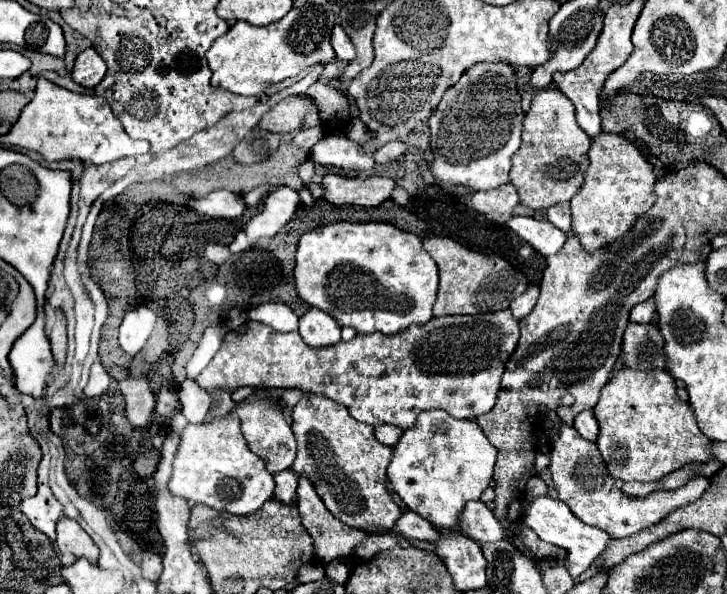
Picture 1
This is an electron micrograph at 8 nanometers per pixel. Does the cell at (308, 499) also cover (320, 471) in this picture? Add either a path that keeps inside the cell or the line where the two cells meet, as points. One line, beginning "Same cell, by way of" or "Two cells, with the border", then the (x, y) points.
Two cells, with the border (299, 475), (304, 475), (308, 478), (324, 506), (338, 520), (341, 520), (346, 526), (368, 531), (369, 535)

